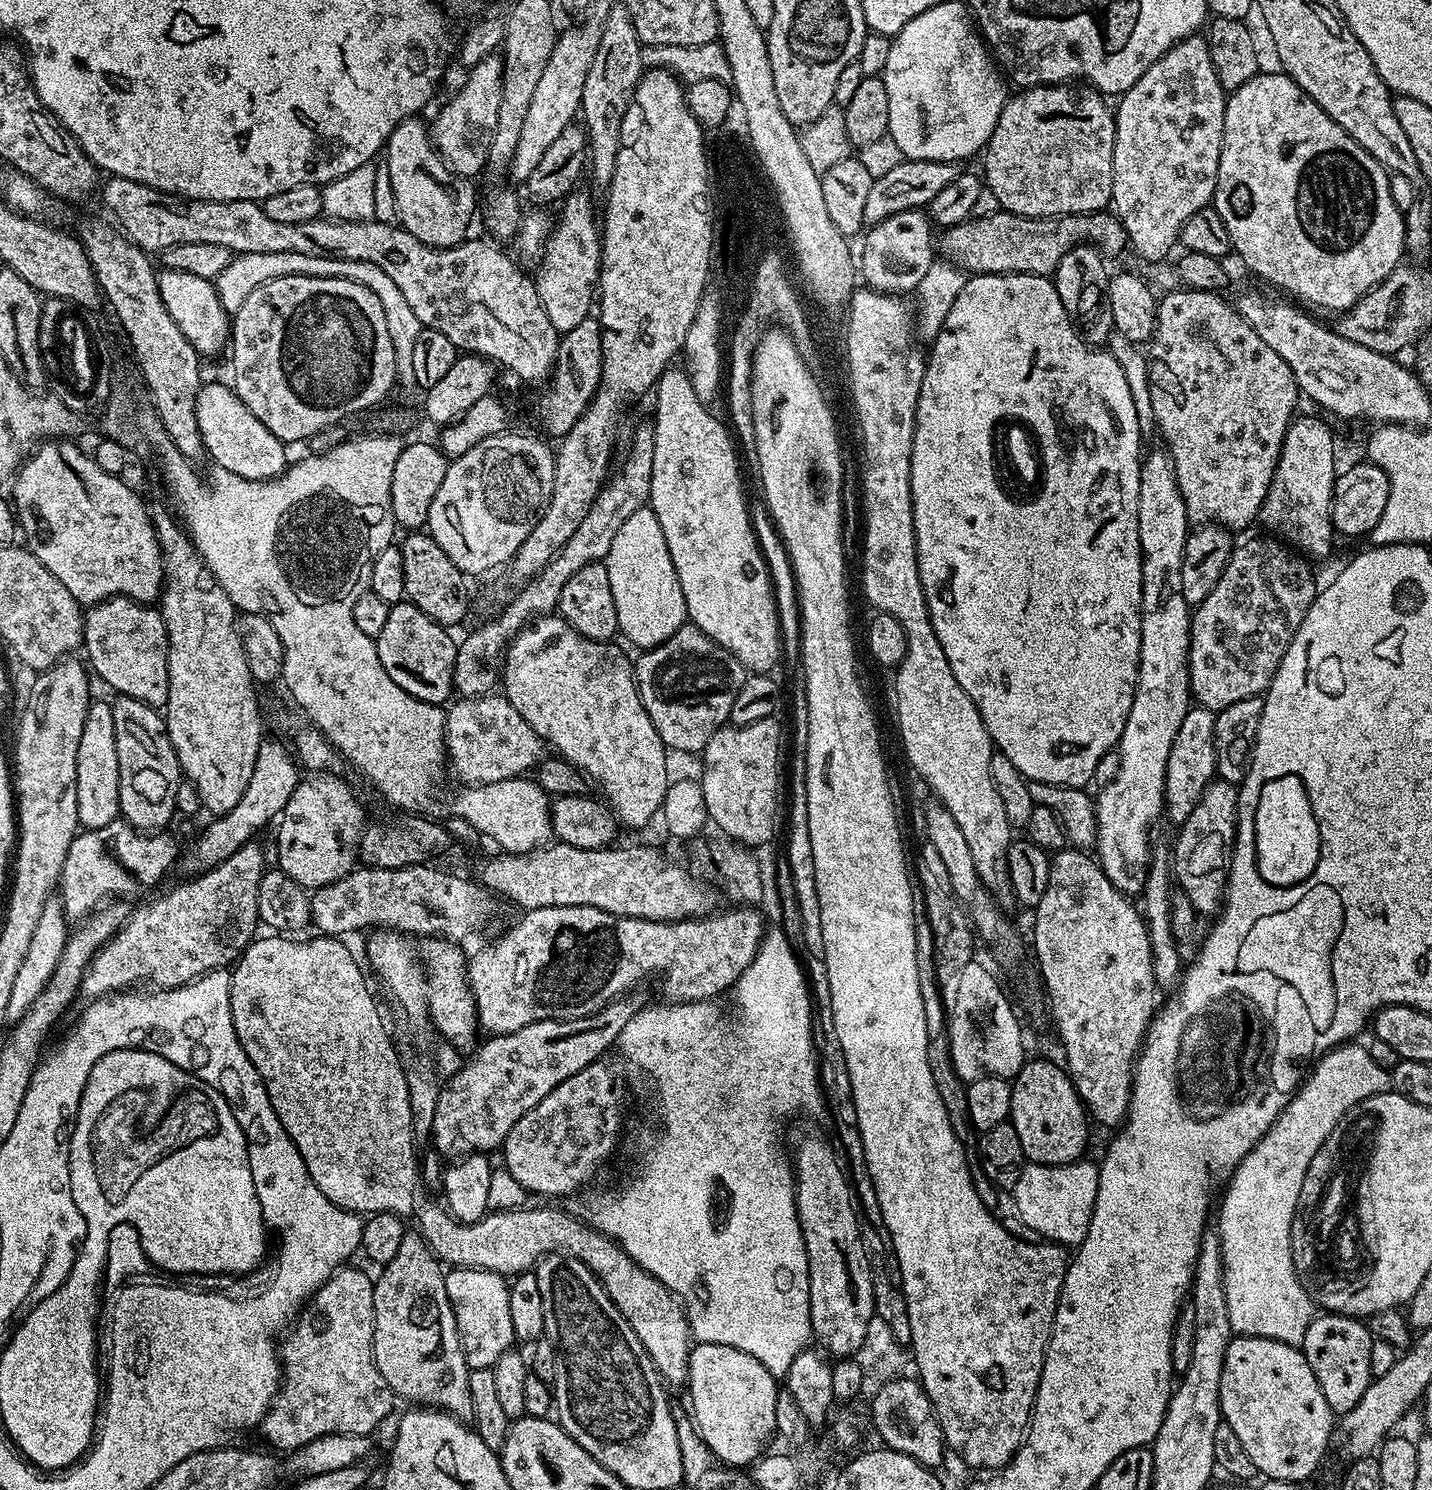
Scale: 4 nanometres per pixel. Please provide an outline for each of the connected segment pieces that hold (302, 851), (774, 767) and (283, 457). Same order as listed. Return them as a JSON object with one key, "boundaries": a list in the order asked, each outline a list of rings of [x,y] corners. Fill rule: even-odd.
{"boundaries":[[[[312,774],[301,779],[296,785],[294,794],[290,794],[290,802],[286,802],[284,811],[278,817],[280,829],[276,832],[277,862],[275,863],[281,871],[305,890],[315,890],[332,884],[347,872],[353,871],[358,864],[360,833],[365,823],[363,822],[364,812],[360,809],[360,804],[356,801],[351,786],[346,781],[339,780],[338,777],[332,775],[336,774]]],[[[767,716],[762,722],[754,722],[750,726],[725,726],[720,728],[710,738],[710,742],[706,742],[702,759],[704,759],[704,769],[698,776],[698,783],[701,788],[702,797],[705,799],[705,809],[708,812],[707,819],[713,824],[716,823],[726,835],[729,841],[735,842],[740,846],[747,846],[753,850],[759,849],[759,844],[768,844],[776,836],[776,803],[782,800],[782,784],[780,788],[780,724],[776,716]]],[[[205,383],[196,395],[198,430],[202,434],[205,453],[209,457],[212,455],[216,468],[225,468],[230,474],[251,480],[272,480],[289,463],[290,457],[284,453],[285,441],[274,438],[274,434],[246,410],[235,391],[224,384]]]]}

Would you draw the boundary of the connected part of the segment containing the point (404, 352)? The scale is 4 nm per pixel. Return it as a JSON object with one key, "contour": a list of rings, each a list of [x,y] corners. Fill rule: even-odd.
{"contour":[[[242,252],[233,255],[232,261],[226,266],[226,270],[222,270],[222,274],[218,274],[215,278],[218,302],[222,302],[222,310],[234,314],[240,309],[242,302],[246,302],[246,298],[250,298],[250,294],[254,294],[254,290],[258,286],[262,286],[274,278],[303,276],[309,271],[308,264],[312,264],[311,275],[318,278],[346,278],[366,286],[366,290],[373,292],[378,298],[378,302],[382,302],[382,310],[386,314],[386,330],[390,330],[390,346],[394,346],[394,358],[401,365],[411,365],[414,358],[414,345],[422,326],[414,315],[414,309],[408,305],[405,296],[402,295],[402,290],[398,290],[396,283],[384,271],[378,270],[378,266],[374,266],[370,262],[338,260],[334,256],[314,256],[309,260],[309,257],[302,254],[250,254],[249,252]]]}

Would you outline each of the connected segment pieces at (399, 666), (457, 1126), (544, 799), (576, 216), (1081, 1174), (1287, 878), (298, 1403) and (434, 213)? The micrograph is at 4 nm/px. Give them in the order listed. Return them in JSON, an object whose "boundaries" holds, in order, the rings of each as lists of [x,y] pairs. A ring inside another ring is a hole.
{"boundaries":[[[[407,602],[391,605],[382,634],[375,637],[378,658],[398,686],[414,698],[427,704],[443,705],[444,699],[454,691],[452,675],[456,669],[457,641],[445,625],[434,622],[418,606]]],[[[617,998],[611,1004],[607,1004],[605,1008],[600,1008],[591,1016],[579,1016],[577,1020],[535,1020],[532,1024],[522,1026],[522,1030],[514,1030],[510,1034],[502,1034],[501,1036],[492,1034],[487,1037],[488,1041],[484,1045],[481,1043],[475,1049],[476,1054],[473,1056],[469,1064],[464,1064],[452,1077],[445,1083],[438,1094],[438,1102],[434,1111],[434,1124],[432,1130],[431,1143],[437,1152],[444,1158],[463,1158],[473,1154],[491,1153],[491,1148],[499,1149],[504,1143],[504,1139],[510,1134],[510,1130],[514,1126],[514,1122],[518,1122],[518,1118],[522,1118],[522,1114],[526,1114],[530,1110],[534,1110],[534,1106],[538,1106],[538,1102],[542,1102],[542,1098],[546,1098],[546,1094],[550,1094],[550,1090],[554,1090],[562,1082],[566,1082],[566,1078],[570,1078],[574,1074],[578,1074],[578,1070],[582,1070],[586,1066],[597,1063],[601,1059],[600,1056],[608,1047],[615,1045],[620,1039],[620,1032],[626,1026],[626,1022],[630,1022],[630,1018],[637,1012],[638,1004],[629,998]]],[[[517,778],[510,779],[506,781],[498,781],[493,784],[477,784],[475,786],[464,786],[460,788],[461,792],[457,794],[456,801],[452,804],[452,810],[450,810],[452,816],[461,816],[466,821],[470,822],[470,826],[474,826],[477,830],[477,833],[481,837],[489,836],[494,843],[497,844],[497,849],[503,850],[505,853],[510,852],[529,852],[533,846],[544,846],[553,839],[552,835],[552,809],[550,807],[550,796],[549,793],[545,792],[539,784],[536,783],[535,779],[532,778]]],[[[581,190],[564,197],[560,217],[555,217],[548,239],[538,257],[540,269],[534,272],[536,289],[542,298],[542,306],[558,333],[574,330],[589,319],[592,308],[592,291],[597,291],[602,253],[602,234],[598,229],[598,212],[592,209],[592,200]]],[[[1081,1158],[1074,1164],[1025,1163],[1018,1182],[1010,1189],[1010,1196],[1016,1199],[1019,1223],[1036,1231],[1045,1241],[1061,1246],[1078,1246],[1083,1242],[1094,1214],[1099,1181],[1099,1167],[1091,1164],[1088,1158]]],[[[1280,772],[1280,776],[1268,776],[1264,780],[1260,780],[1260,792],[1256,792],[1256,808],[1252,808],[1252,828],[1258,826],[1258,840],[1260,840],[1260,866],[1262,866],[1262,876],[1258,876],[1256,880],[1260,880],[1260,884],[1264,884],[1264,888],[1272,888],[1272,892],[1292,892],[1292,888],[1304,888],[1304,884],[1308,884],[1308,880],[1312,880],[1312,876],[1316,876],[1316,871],[1320,869],[1320,860],[1324,860],[1324,828],[1320,828],[1320,816],[1316,816],[1316,804],[1312,804],[1312,792],[1308,792],[1308,780],[1304,780],[1304,776],[1300,776],[1300,772]]],[[[352,1267],[336,1269],[335,1274],[300,1309],[300,1315],[296,1317],[290,1331],[279,1345],[282,1365],[280,1390],[258,1429],[259,1435],[264,1435],[265,1442],[273,1444],[268,1445],[273,1449],[295,1450],[330,1434],[368,1436],[392,1412],[394,1395],[386,1384],[386,1379],[378,1372],[372,1353],[375,1322],[372,1288],[374,1280],[362,1269]]],[[[409,118],[394,126],[394,134],[390,134],[386,145],[387,156],[390,200],[395,204],[399,227],[431,248],[455,248],[463,244],[469,235],[472,210],[478,206],[476,192],[465,177],[457,176],[445,164],[430,139],[429,125],[420,118]]]]}

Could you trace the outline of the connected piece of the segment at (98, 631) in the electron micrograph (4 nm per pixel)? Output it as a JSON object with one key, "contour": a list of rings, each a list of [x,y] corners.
{"contour":[[[114,596],[91,605],[84,612],[83,651],[88,651],[87,663],[91,671],[96,672],[113,688],[113,693],[129,696],[151,708],[163,709],[168,703],[168,635],[159,607],[130,600],[127,596]]]}

